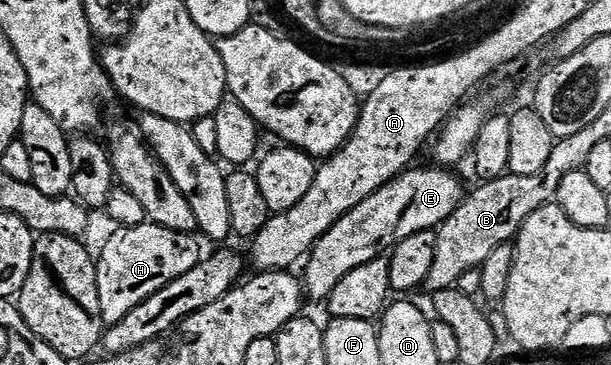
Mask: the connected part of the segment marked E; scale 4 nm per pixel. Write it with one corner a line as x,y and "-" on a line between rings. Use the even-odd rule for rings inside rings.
410,169
404,175
397,176
393,182
380,187
367,201
355,205
319,242
307,256
304,264
303,286
308,298
328,300
336,286
349,273
382,258
390,249
402,243
415,233
440,228
455,213
466,198
467,191
461,188
459,180
449,169
437,171
416,171

